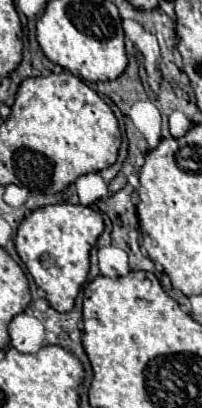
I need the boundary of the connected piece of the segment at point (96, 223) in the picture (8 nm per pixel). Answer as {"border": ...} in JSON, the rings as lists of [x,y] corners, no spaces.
{"border":[[[58,203],[34,209],[16,231],[16,251],[56,311],[70,311],[90,271],[90,249],[104,229],[102,215],[84,205]]]}

